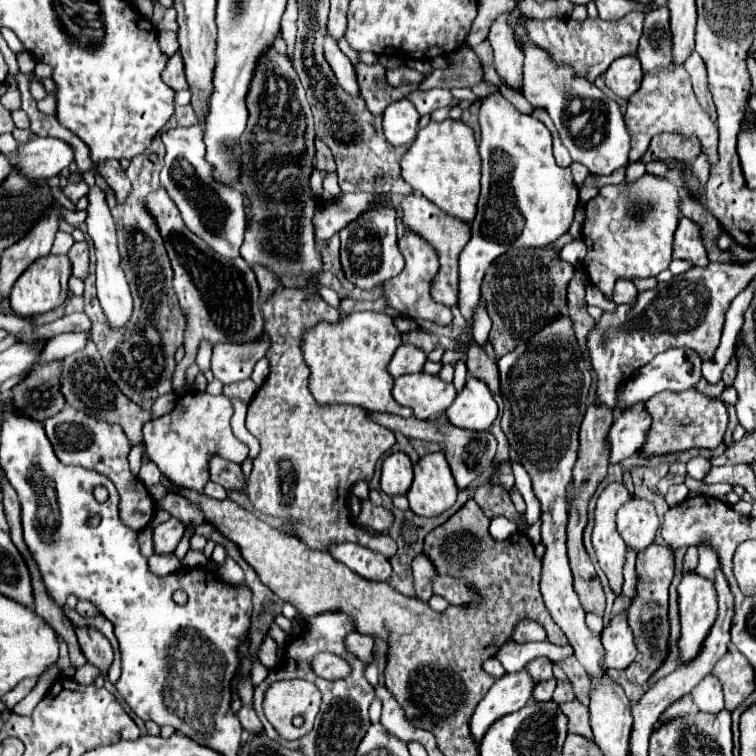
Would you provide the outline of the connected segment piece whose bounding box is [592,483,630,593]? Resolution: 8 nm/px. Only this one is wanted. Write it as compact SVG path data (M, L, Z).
M610 483L604 487L596 501L596 525L592 533L592 543L598 563L616 593L620 593L622 587L622 565L626 553L626 545L616 531L616 511L628 499L630 493L624 483Z

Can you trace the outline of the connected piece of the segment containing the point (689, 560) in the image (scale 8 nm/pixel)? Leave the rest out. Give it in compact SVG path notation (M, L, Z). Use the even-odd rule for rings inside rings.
M688 547L686 555L684 555L684 573L692 573L696 569L696 563L698 563L698 549Z

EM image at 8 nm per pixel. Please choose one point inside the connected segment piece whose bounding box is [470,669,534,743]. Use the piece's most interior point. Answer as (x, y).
(509, 693)

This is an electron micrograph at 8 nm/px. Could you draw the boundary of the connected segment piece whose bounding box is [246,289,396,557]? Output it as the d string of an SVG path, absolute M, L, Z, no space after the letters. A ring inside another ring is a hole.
M282 289L262 303L262 315L264 315L264 333L270 339L270 349L266 355L270 361L270 375L250 401L246 415L246 429L260 441L260 453L254 459L254 467L246 483L246 495L250 503L258 513L272 515L282 519L284 523L290 523L294 535L302 539L310 549L328 551L330 545L350 541L368 547L372 551L380 551L384 557L392 557L396 553L396 543L388 535L370 537L364 530L356 529L348 513L348 499L350 499L350 489L358 479L373 477L376 461L396 443L394 433L368 419L362 407L352 407L342 403L324 407L316 403L316 399L312 399L312 391L308 389L308 365L304 363L304 355L300 355L300 335L304 335L304 331L308 331L308 327L314 327L316 323L322 321L336 323L340 319L338 311L318 295L306 299L298 291ZM278 403L284 403L280 421L278 421Z

